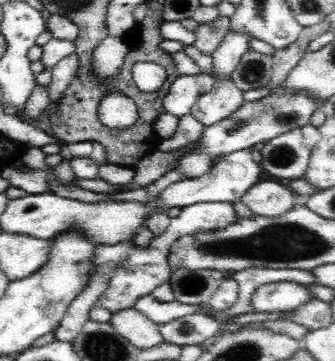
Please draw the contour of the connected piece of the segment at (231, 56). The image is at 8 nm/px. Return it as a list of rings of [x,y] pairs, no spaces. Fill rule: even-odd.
[[[229,31],[211,55],[213,59],[213,75],[215,77],[231,77],[242,55],[249,50],[249,35],[239,31]]]

